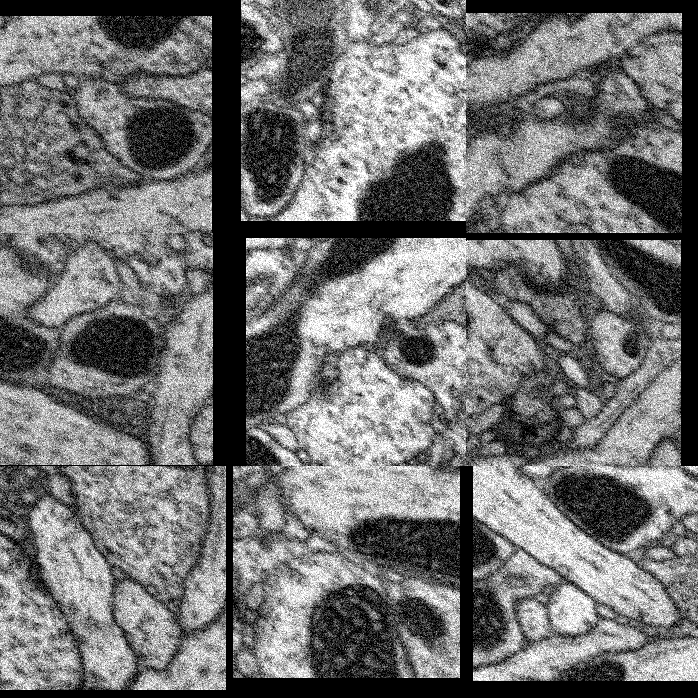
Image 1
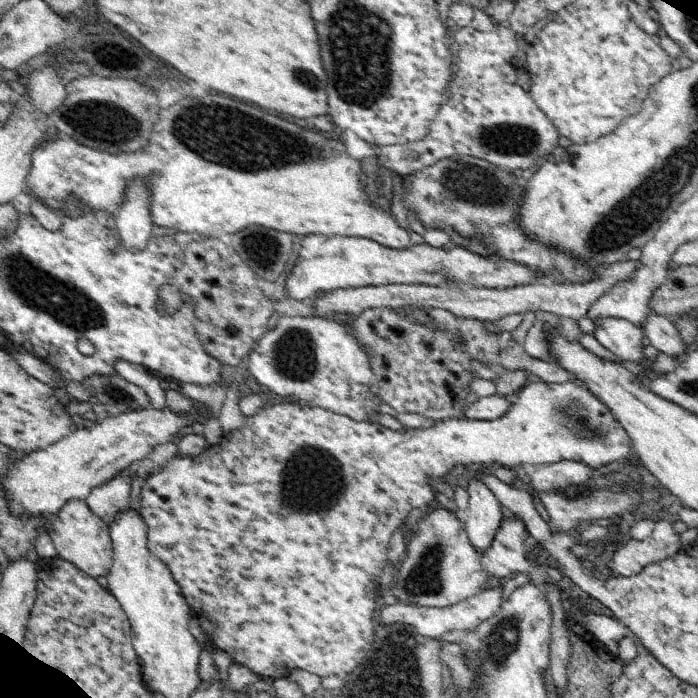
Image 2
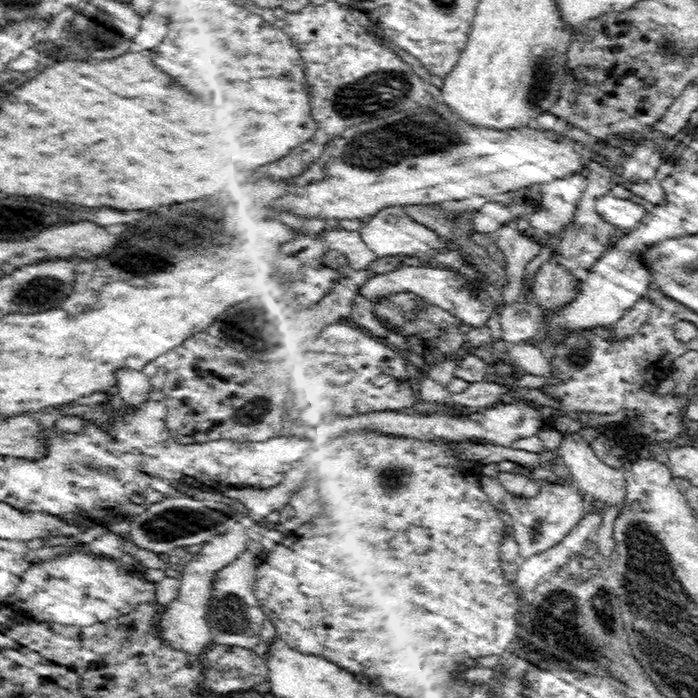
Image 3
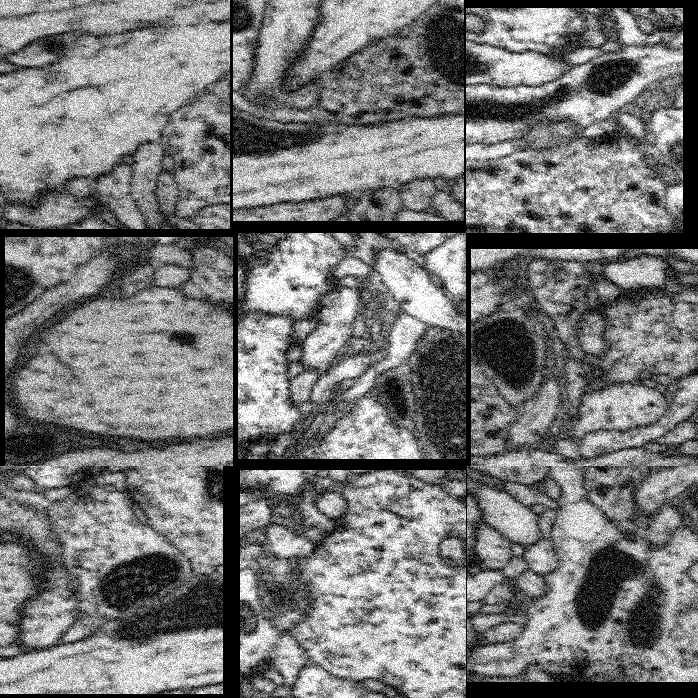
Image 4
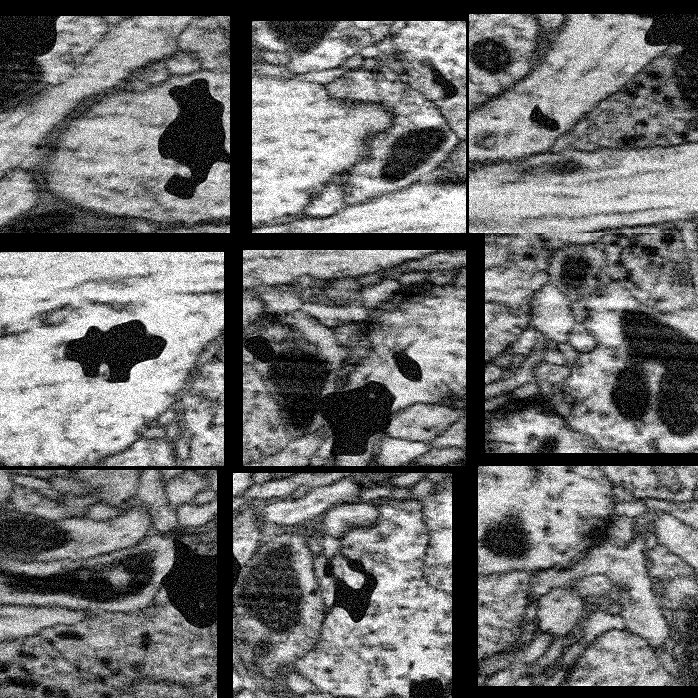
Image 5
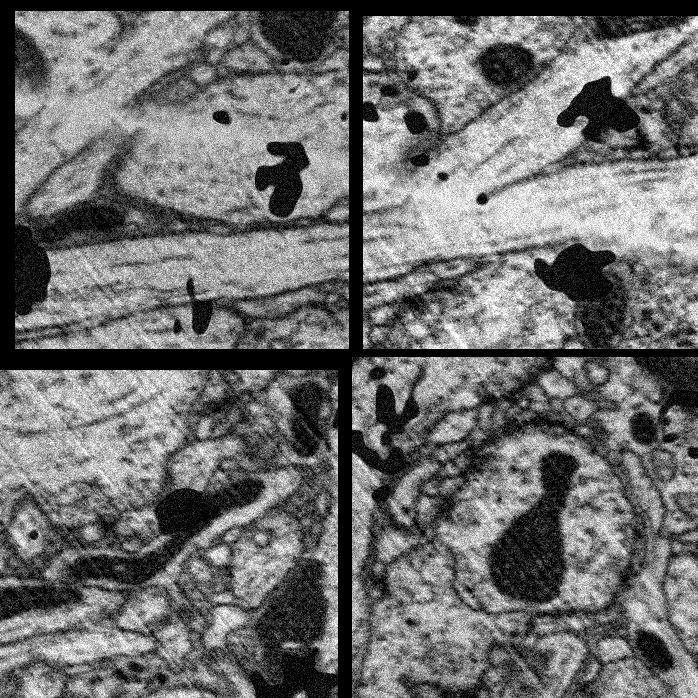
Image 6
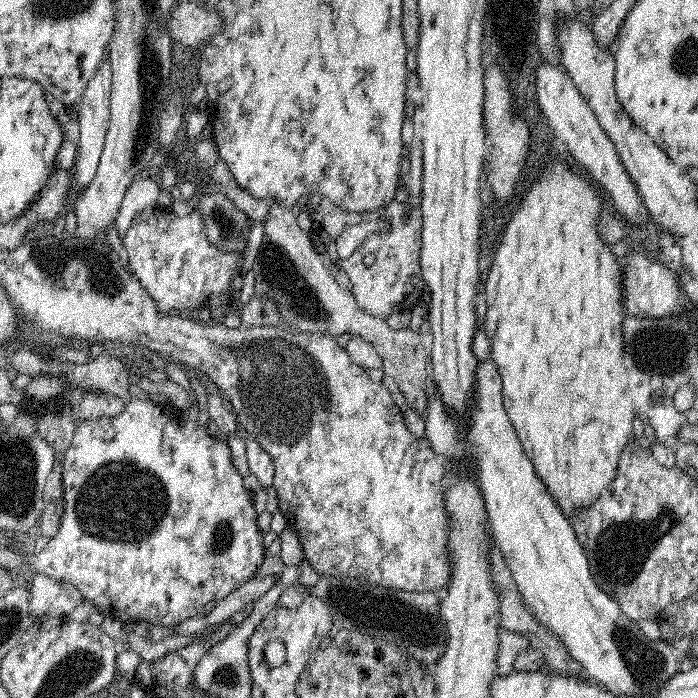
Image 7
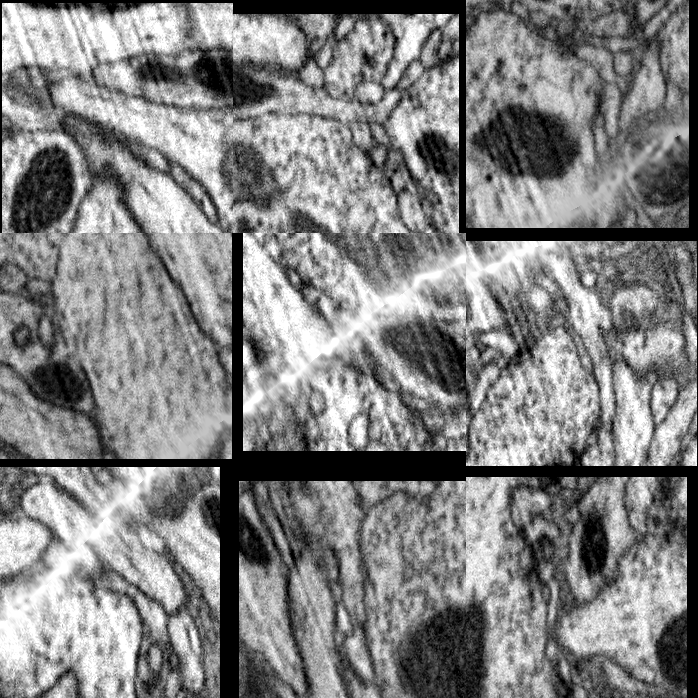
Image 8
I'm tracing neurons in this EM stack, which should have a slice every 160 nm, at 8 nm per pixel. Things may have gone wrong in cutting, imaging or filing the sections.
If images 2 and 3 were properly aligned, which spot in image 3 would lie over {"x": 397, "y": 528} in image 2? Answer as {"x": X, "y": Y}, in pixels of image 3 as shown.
{"x": 476, "y": 470}

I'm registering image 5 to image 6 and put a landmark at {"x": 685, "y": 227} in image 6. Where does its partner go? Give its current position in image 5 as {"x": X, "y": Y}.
{"x": 686, "y": 223}

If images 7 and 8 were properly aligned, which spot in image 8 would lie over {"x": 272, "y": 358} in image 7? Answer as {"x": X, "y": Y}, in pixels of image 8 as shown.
{"x": 438, "y": 307}

